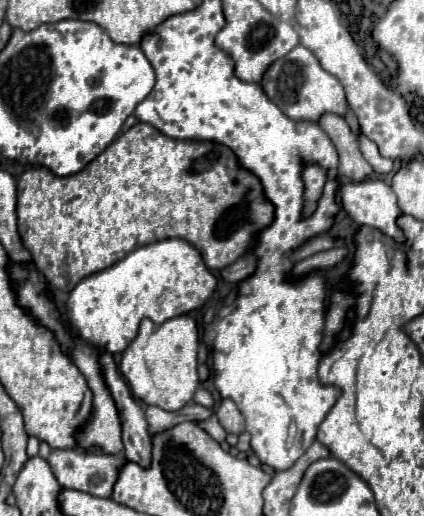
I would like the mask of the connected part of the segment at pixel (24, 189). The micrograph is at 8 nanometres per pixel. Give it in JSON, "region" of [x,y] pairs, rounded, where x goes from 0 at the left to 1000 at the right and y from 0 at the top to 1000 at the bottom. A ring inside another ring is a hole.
{"region":[[[323,236],[172,341],[134,349],[111,326],[64,329],[40,357],[40,438],[83,519],[125,562],[158,570],[186,543],[290,504],[314,481],[389,461],[432,461],[450,469],[483,492],[483,512],[498,523],[550,512],[601,473],[601,430],[611,415],[601,407],[601,384],[587,384],[597,376],[625,376],[616,349],[583,326],[568,326],[545,287],[517,275],[408,271],[356,240]],[[568,442],[587,446],[587,461],[573,473],[554,473],[550,450]]]}

